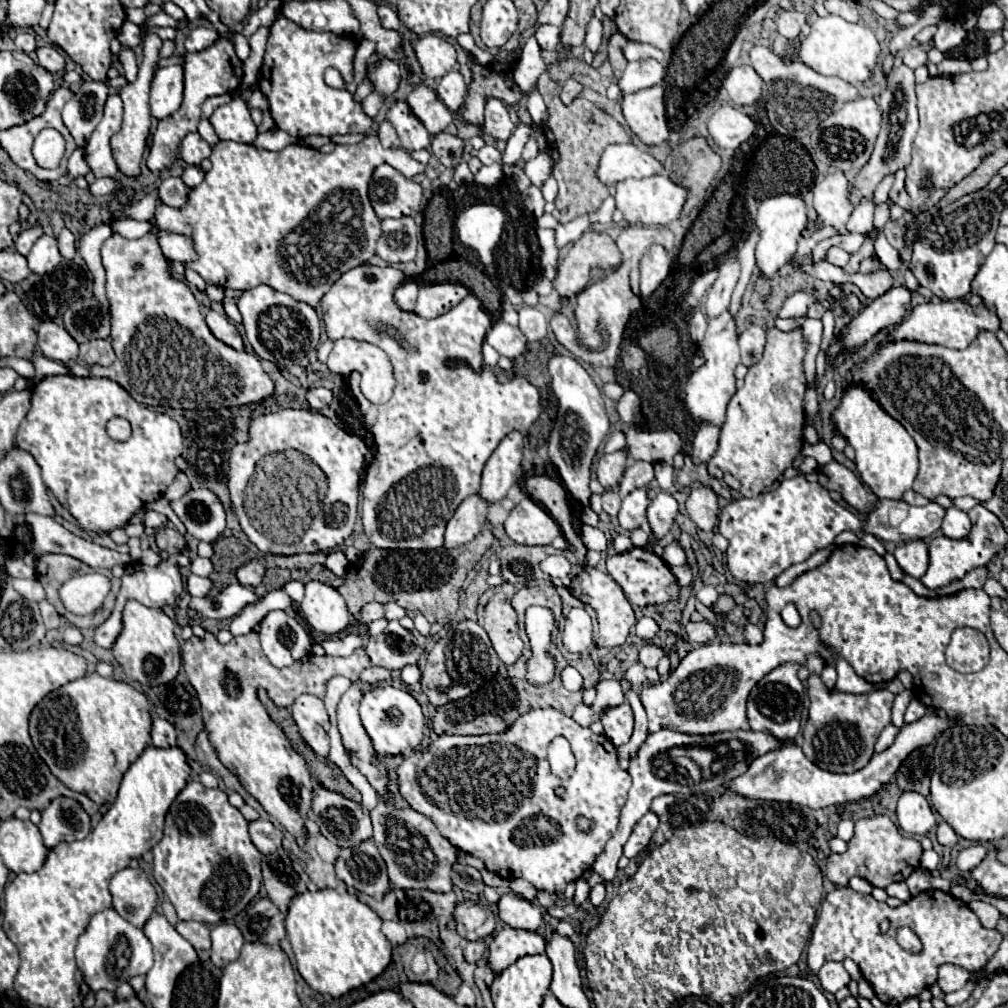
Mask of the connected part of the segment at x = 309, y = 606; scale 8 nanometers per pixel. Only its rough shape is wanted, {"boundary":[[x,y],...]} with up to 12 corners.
{"boundary":[[306,583],[300,607],[308,625],[340,633],[350,613],[338,589]]}

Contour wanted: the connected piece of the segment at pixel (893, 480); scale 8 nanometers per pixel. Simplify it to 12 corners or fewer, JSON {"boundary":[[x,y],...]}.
{"boundary":[[846,387],[832,419],[858,475],[902,499],[918,449],[864,387]]}

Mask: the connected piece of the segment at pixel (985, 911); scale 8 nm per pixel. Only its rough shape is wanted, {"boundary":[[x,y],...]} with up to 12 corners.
{"boundary":[[970,901],[976,913],[986,929],[996,927],[1000,911],[984,901]]}

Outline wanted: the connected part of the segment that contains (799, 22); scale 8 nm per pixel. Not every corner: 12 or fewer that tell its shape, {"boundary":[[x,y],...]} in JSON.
{"boundary":[[782,11],[776,17],[778,33],[796,39],[808,15]]}

